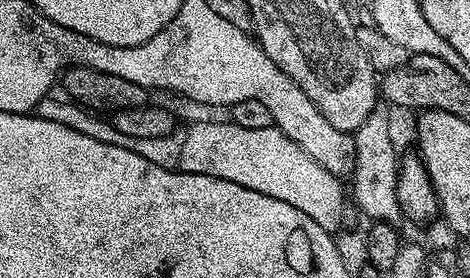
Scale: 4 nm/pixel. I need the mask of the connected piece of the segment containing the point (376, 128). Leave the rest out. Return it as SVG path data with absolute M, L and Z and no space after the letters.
M386 103L375 105L369 118L353 133L355 138L355 200L368 216L368 221L398 225L401 220L397 202L397 178L399 177L400 153L395 153L395 140L391 137L392 109Z

